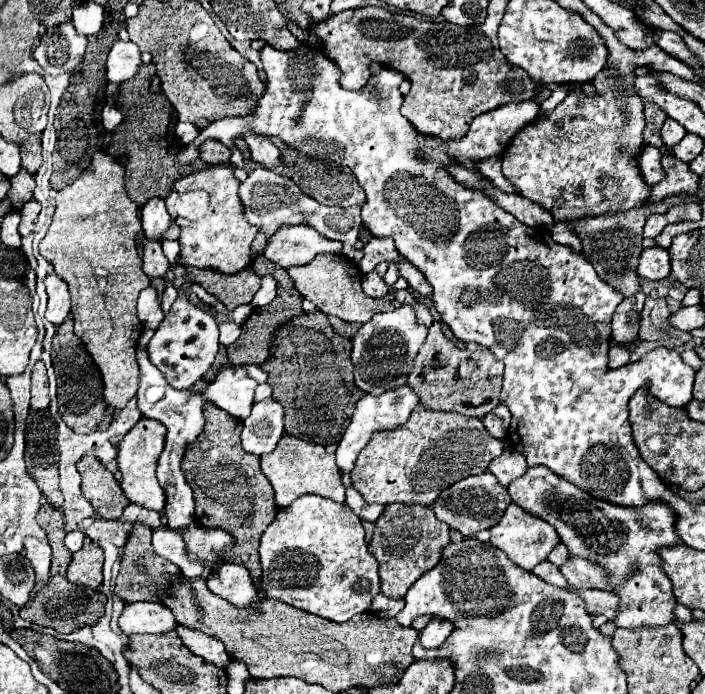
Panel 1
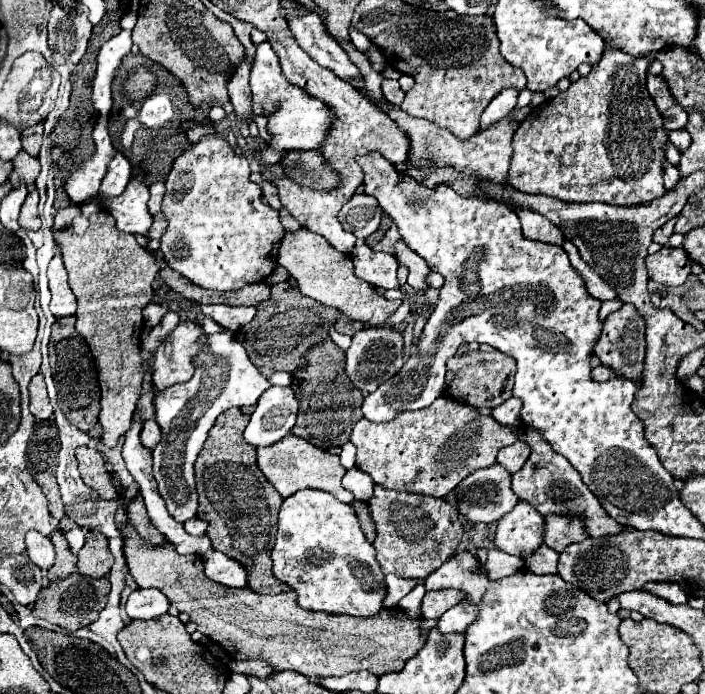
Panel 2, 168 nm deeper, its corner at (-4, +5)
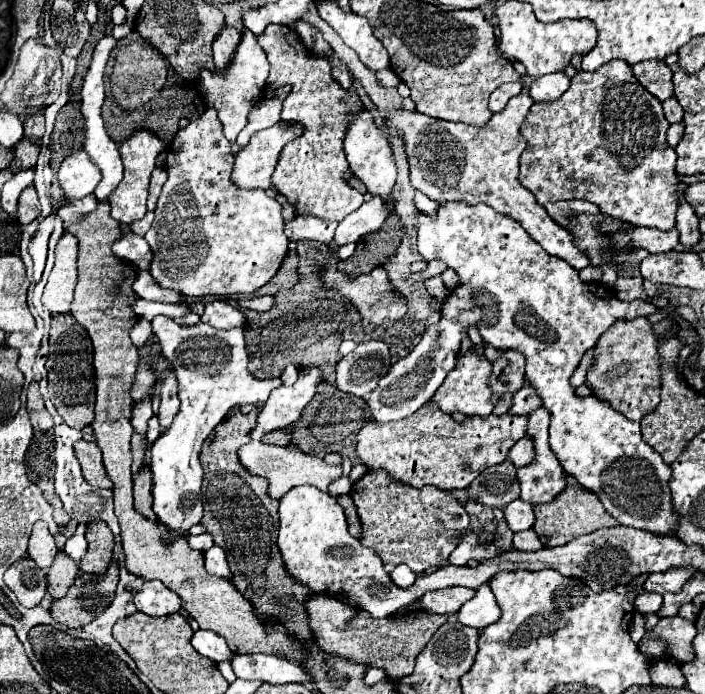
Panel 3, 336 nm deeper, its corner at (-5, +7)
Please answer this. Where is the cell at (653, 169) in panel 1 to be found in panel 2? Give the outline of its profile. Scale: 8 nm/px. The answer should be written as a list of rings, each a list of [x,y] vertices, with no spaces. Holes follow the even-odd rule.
[[[666,161],[666,165],[664,165],[664,183],[666,183],[666,191],[672,191],[672,189],[678,185],[680,179],[682,179],[680,171],[678,171],[676,167],[672,167],[672,165]]]

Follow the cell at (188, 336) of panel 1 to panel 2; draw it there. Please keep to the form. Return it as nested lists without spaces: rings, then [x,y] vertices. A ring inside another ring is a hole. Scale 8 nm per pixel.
[[[182,321],[168,337],[164,345],[158,347],[154,357],[152,385],[164,391],[176,383],[184,383],[192,377],[192,359],[204,345],[198,343],[204,331],[194,321]]]

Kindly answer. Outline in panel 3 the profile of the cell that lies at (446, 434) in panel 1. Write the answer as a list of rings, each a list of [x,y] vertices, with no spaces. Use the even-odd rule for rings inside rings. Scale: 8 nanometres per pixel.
[[[429,401],[417,413],[397,423],[369,421],[357,435],[357,455],[367,469],[383,469],[397,483],[411,487],[433,485],[453,491],[465,489],[483,469],[503,463],[515,441],[525,437],[525,427],[525,415],[455,419],[441,413],[441,409]]]

